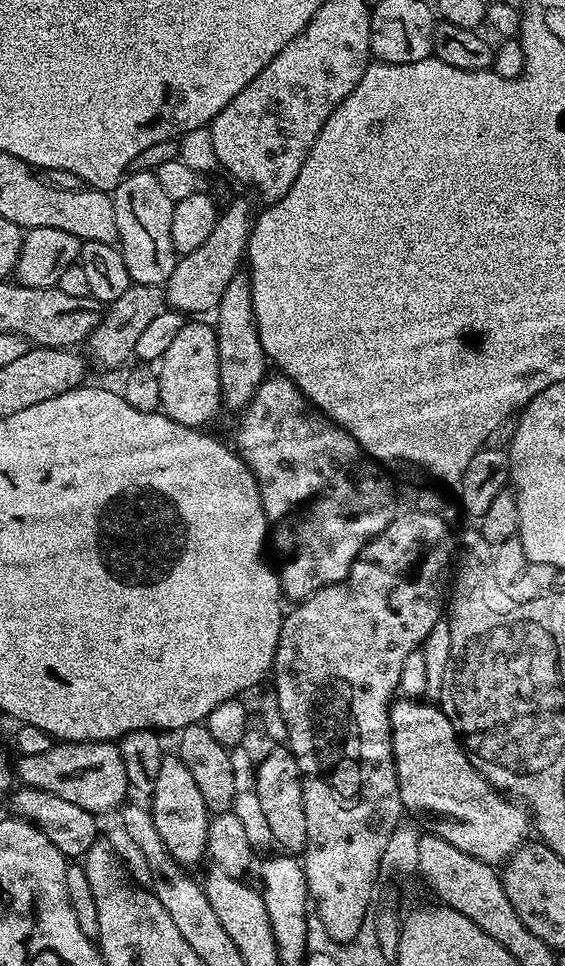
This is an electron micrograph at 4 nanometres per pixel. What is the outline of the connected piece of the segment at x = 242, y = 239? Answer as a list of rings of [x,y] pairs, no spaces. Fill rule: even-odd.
[[[240,196],[237,200],[230,201],[228,209],[225,212],[223,209],[219,213],[214,230],[210,230],[210,238],[206,238],[206,242],[202,242],[202,246],[198,246],[198,250],[190,250],[177,259],[174,274],[170,274],[166,285],[166,304],[171,311],[191,314],[191,312],[211,313],[216,309],[218,298],[222,298],[222,293],[230,283],[230,278],[234,278],[234,274],[241,271],[242,265],[245,263],[253,219],[252,204],[246,197]]]

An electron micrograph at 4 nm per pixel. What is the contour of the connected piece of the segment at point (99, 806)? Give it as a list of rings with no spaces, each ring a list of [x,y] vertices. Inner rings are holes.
[[[107,740],[56,742],[43,754],[20,756],[17,761],[14,776],[23,787],[58,794],[58,798],[66,798],[66,802],[74,802],[74,806],[82,806],[82,810],[93,814],[119,809],[125,803],[124,795],[130,792],[119,747]]]

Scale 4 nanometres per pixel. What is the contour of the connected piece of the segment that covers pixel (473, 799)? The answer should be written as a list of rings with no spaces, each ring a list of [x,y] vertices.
[[[396,698],[388,710],[392,727],[392,757],[405,813],[413,812],[422,823],[428,824],[427,831],[431,835],[450,842],[450,846],[458,846],[462,854],[470,854],[483,864],[503,865],[504,861],[529,839],[529,813],[519,803],[505,798],[492,788],[476,768],[470,766],[454,726],[450,726],[450,718],[446,718],[446,714],[442,714],[442,710],[435,703],[420,703],[424,702],[416,698]]]

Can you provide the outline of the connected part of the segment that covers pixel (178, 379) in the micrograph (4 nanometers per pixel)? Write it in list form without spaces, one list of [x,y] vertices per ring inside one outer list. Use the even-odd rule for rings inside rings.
[[[185,322],[174,342],[158,362],[160,378],[159,411],[176,424],[203,429],[222,412],[220,391],[220,355],[216,352],[216,334],[211,323]]]

